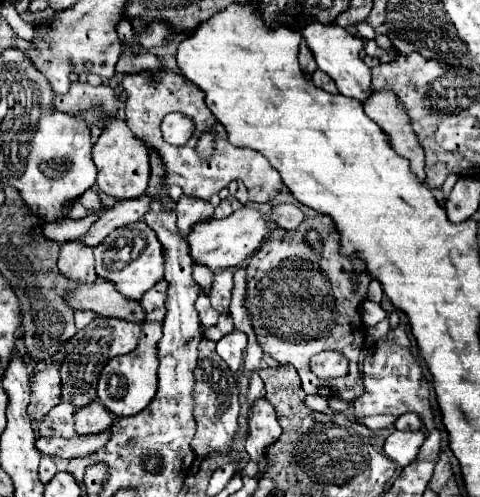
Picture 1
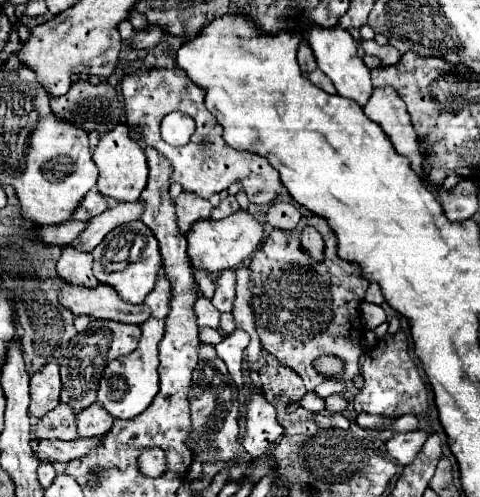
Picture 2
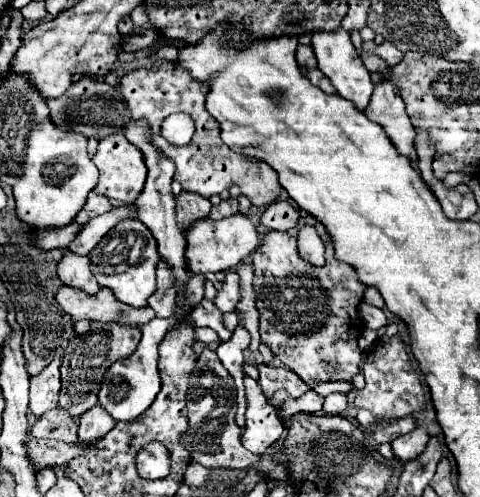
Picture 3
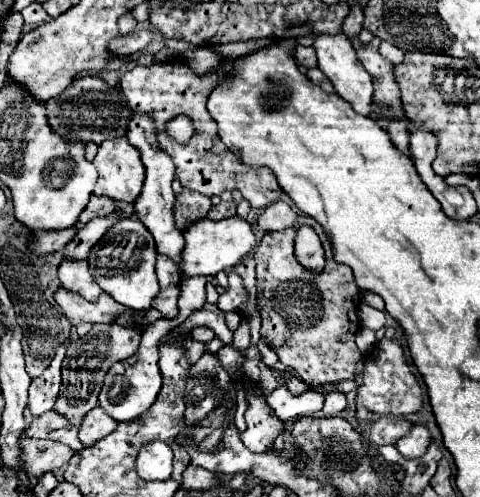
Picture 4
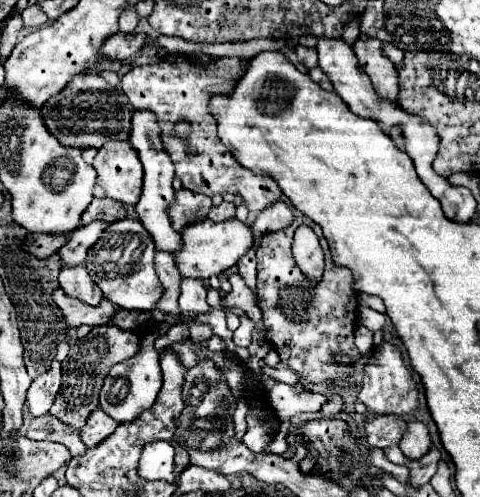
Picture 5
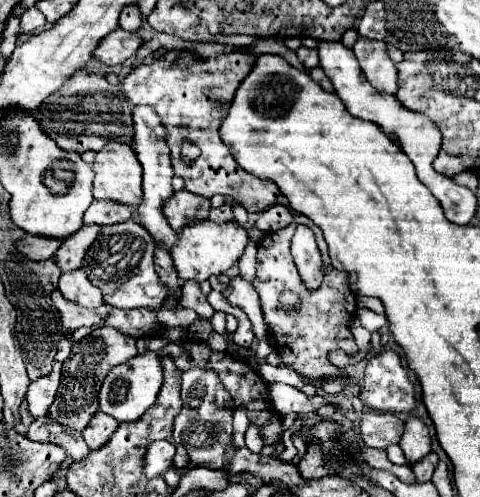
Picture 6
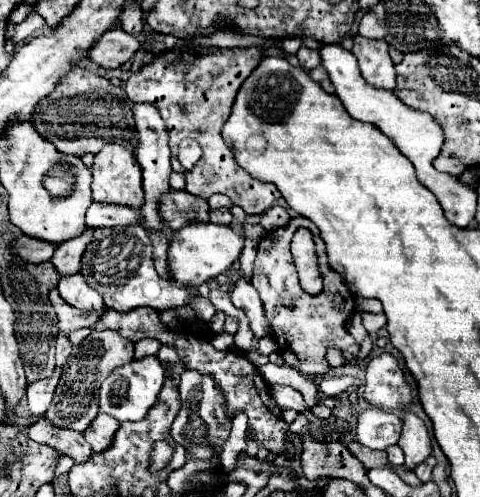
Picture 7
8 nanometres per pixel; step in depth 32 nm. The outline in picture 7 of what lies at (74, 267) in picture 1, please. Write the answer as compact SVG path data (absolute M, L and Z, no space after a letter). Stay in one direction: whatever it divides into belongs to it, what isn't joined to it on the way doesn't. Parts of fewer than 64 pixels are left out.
M82 272L62 276L60 284L58 284L58 290L60 290L60 296L68 304L76 304L76 308L82 308L82 310L100 310L100 308L104 308L100 292L94 290L86 282Z

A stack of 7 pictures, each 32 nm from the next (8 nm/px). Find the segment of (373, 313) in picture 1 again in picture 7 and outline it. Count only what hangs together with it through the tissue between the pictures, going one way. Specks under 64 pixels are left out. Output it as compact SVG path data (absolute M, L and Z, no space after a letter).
M360 312L360 316L362 316L362 324L364 324L364 328L366 328L370 334L374 334L374 332L378 332L380 328L386 326L386 316L384 316L384 314Z

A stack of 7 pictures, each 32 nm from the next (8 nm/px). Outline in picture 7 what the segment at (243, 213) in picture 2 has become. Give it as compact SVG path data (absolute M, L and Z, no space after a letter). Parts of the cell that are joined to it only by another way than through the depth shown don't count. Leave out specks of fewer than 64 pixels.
M194 222L184 226L182 230L174 232L174 240L170 244L170 272L180 284L194 284L200 286L202 282L226 274L232 264L240 258L244 250L246 236L236 232L232 226L220 226L212 222Z

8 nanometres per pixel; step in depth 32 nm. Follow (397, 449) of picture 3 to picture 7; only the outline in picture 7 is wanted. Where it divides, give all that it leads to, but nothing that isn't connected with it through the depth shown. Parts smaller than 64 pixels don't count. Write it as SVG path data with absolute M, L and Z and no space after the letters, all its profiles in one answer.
M412 412L404 414L404 428L402 428L402 436L400 436L398 446L404 450L404 456L406 456L404 466L408 470L414 470L416 464L420 464L422 460L426 460L432 454L428 428Z

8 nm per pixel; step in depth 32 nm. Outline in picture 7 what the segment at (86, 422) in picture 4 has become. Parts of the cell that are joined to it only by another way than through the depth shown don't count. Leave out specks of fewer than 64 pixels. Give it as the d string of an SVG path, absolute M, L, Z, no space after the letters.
M98 414L92 424L84 430L84 438L86 442L92 446L92 452L102 452L104 448L108 448L108 444L112 444L112 436L118 430L120 422L108 414Z

